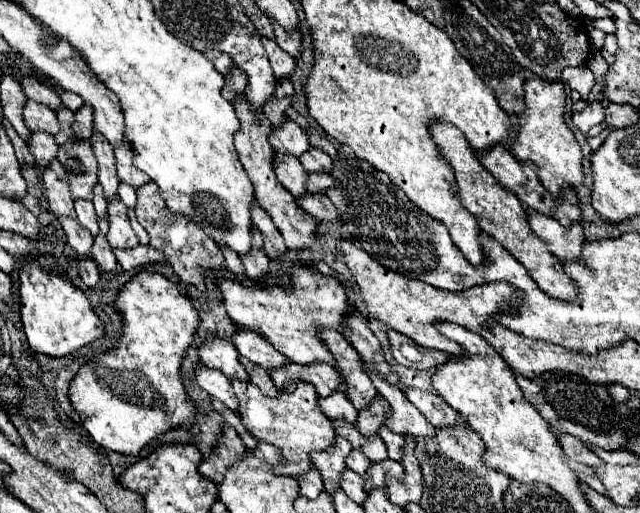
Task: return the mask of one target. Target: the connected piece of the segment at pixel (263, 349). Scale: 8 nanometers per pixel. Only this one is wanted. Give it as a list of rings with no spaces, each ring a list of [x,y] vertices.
[[[240,329],[236,333],[234,347],[238,349],[238,353],[242,357],[250,359],[254,365],[260,365],[268,371],[290,363],[288,357],[284,357],[282,353],[272,349],[272,345],[268,345],[268,341],[264,341],[264,337],[260,337],[256,331],[250,331],[250,329]]]

